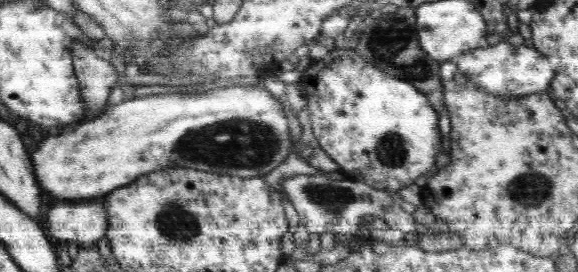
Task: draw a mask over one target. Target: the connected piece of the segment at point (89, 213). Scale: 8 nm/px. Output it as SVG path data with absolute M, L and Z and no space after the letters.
M241 86L212 88L194 94L150 94L124 99L121 103L107 108L100 116L75 127L75 131L65 131L57 137L47 137L31 159L39 181L37 185L41 185L40 193L49 193L56 199L46 218L49 235L64 245L71 242L90 247L107 235L109 227L105 200L99 195L134 183L153 171L179 167L213 172L217 175L235 175L243 179L264 179L267 173L271 173L289 157L289 153L289 121L281 102L264 86Z

